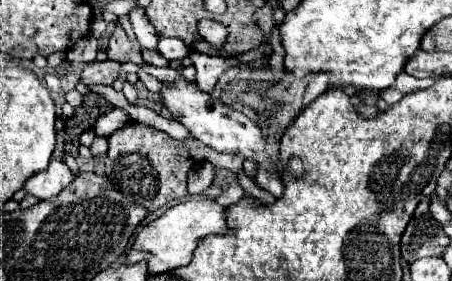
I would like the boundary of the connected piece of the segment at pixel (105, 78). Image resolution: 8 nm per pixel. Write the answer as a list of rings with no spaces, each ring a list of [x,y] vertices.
[[[93,61],[93,63],[87,63],[83,69],[81,69],[81,81],[85,85],[111,85],[117,75],[121,71],[121,63],[117,61]]]

